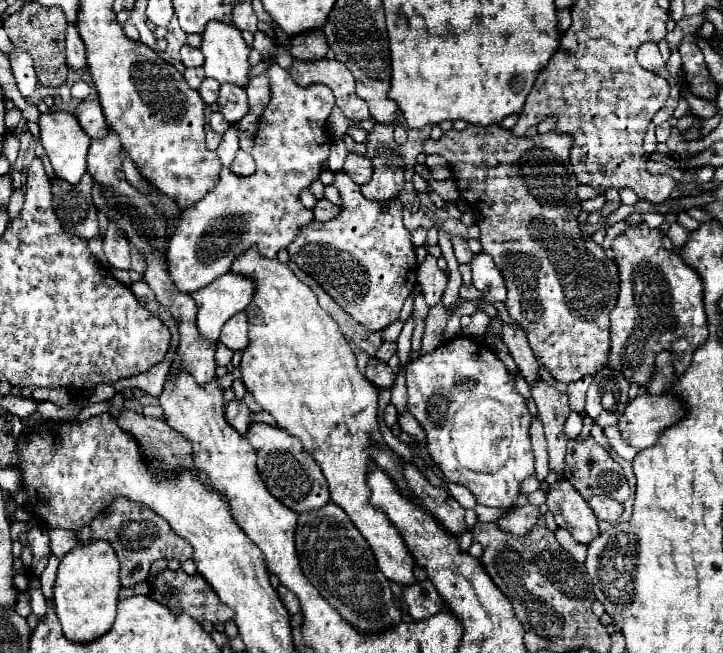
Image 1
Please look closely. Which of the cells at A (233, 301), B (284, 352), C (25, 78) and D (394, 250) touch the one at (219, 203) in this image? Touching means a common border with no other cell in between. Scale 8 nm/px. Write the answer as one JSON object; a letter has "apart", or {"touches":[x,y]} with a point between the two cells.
{"A":{"touches":[210,283]},"B":{"touches":[249,249]},"C":"apart","D":{"touches":[297,233]}}

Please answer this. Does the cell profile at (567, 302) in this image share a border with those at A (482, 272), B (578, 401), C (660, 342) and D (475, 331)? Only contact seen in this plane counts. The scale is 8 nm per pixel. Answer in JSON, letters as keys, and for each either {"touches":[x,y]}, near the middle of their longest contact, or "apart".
{"A":{"touches":[500,273]},"B":{"touches":[580,378]},"C":{"touches":[611,311]},"D":"apart"}

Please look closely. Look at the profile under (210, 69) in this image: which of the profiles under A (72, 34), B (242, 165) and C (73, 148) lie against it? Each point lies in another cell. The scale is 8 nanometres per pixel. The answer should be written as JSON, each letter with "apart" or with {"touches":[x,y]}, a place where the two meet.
{"A":"apart","B":"apart","C":"apart"}

